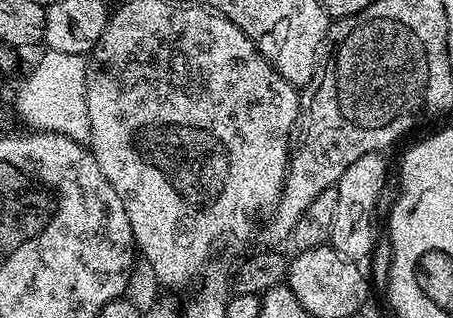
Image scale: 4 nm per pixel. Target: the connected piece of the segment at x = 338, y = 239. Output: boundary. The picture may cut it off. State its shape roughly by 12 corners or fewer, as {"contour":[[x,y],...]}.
{"contour":[[382,154],[357,157],[337,184],[330,246],[363,261],[387,183]]}

